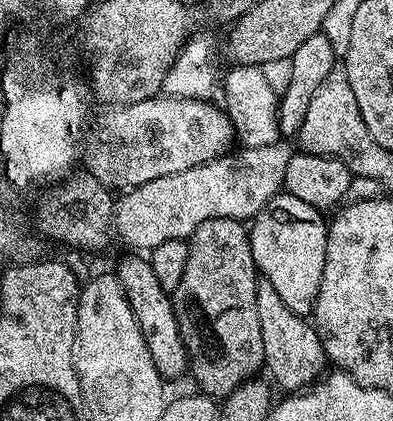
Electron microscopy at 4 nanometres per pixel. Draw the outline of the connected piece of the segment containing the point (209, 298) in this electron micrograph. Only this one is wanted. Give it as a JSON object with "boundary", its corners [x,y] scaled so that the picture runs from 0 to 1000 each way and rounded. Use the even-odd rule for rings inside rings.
{"boundary":[[[557,515],[514,530],[476,565],[478,603],[473,639],[463,644],[463,672],[433,703],[448,741],[448,767],[478,836],[483,895],[501,905],[506,931],[542,948],[583,943],[608,914],[644,903],[659,876],[674,874],[672,824],[656,729],[651,727],[651,672],[656,641],[641,603],[636,544],[623,527],[585,515]]]}

